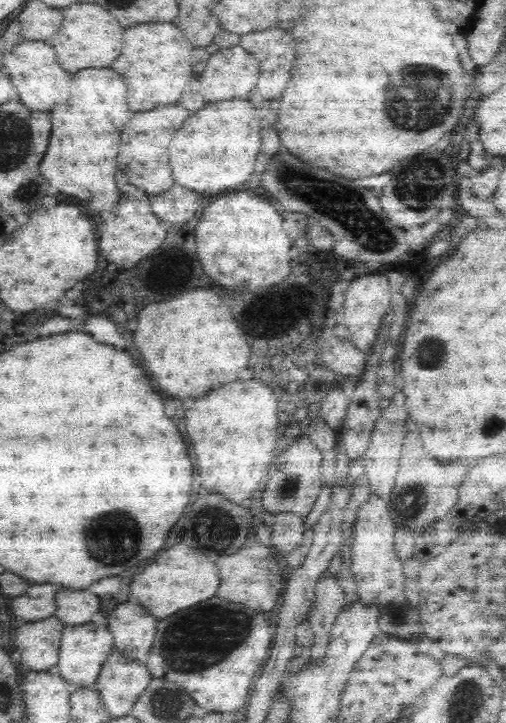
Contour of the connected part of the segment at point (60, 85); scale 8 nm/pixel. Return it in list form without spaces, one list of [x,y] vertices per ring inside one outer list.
[[[26,39],[20,46],[12,48],[4,54],[4,72],[12,78],[20,100],[32,108],[32,110],[52,110],[56,104],[62,104],[70,96],[70,80],[72,74],[68,74],[64,68],[56,62],[55,50],[52,50],[47,41],[34,41]]]

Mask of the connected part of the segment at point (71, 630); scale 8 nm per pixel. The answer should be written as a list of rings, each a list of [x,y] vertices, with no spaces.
[[[94,623],[84,624],[84,626],[65,625],[61,634],[58,664],[56,664],[61,677],[74,688],[93,688],[102,670],[102,665],[114,650],[113,642],[110,630],[98,628]]]

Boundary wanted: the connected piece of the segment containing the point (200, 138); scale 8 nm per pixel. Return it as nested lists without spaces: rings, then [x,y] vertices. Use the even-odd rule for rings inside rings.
[[[244,98],[208,104],[182,124],[168,143],[168,150],[178,184],[208,194],[230,190],[250,178],[256,154],[260,152],[258,110]]]

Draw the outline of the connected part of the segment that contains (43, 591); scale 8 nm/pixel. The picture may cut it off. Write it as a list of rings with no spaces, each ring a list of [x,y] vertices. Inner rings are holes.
[[[32,584],[30,590],[12,600],[12,610],[18,618],[24,620],[42,620],[54,614],[56,604],[54,604],[54,586],[52,584]]]

